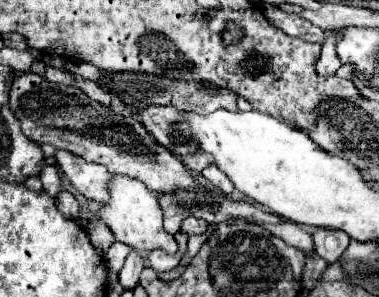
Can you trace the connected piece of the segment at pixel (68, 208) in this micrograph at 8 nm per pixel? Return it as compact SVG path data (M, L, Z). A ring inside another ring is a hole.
M63 190L59 192L57 198L55 198L55 204L57 204L59 212L65 218L77 218L77 214L79 214L79 202L73 196L69 196L68 191Z

